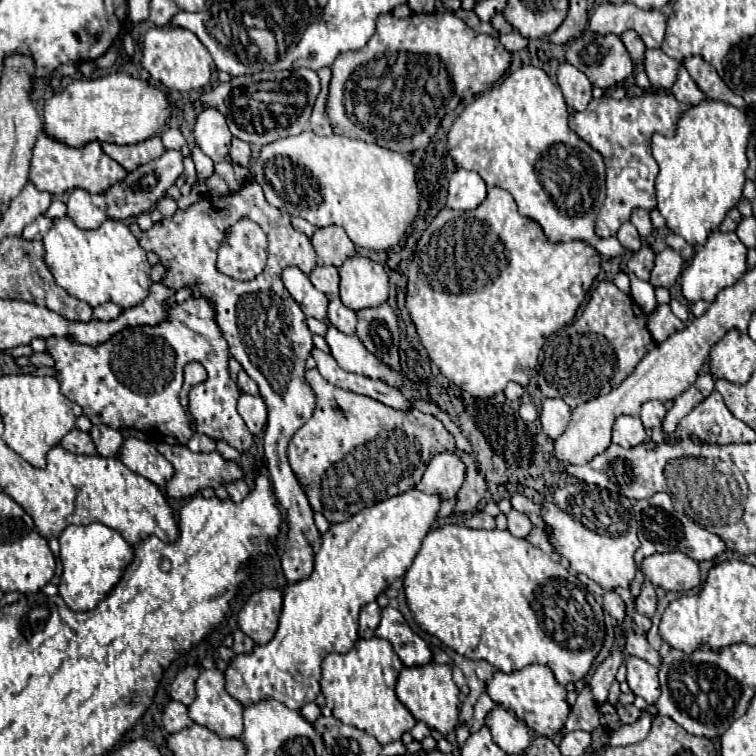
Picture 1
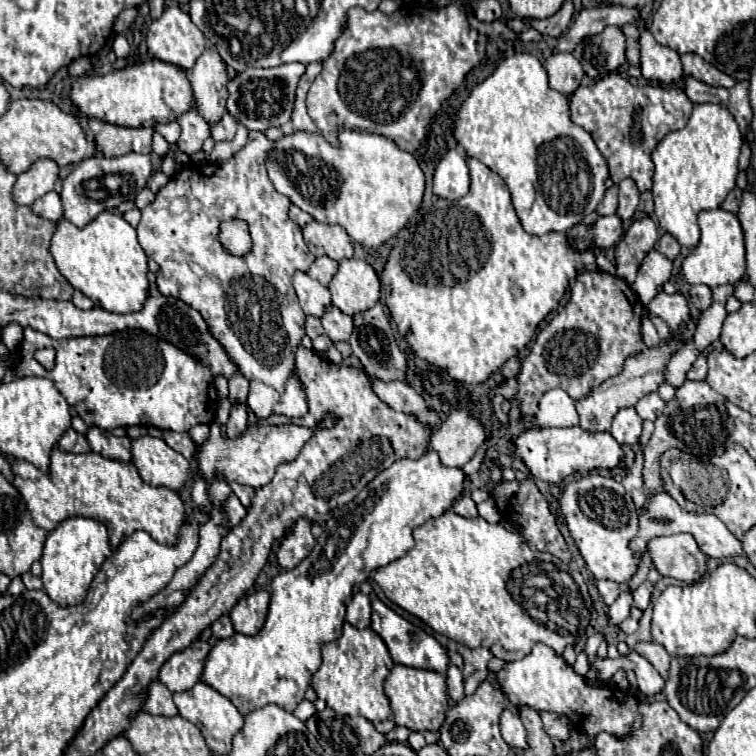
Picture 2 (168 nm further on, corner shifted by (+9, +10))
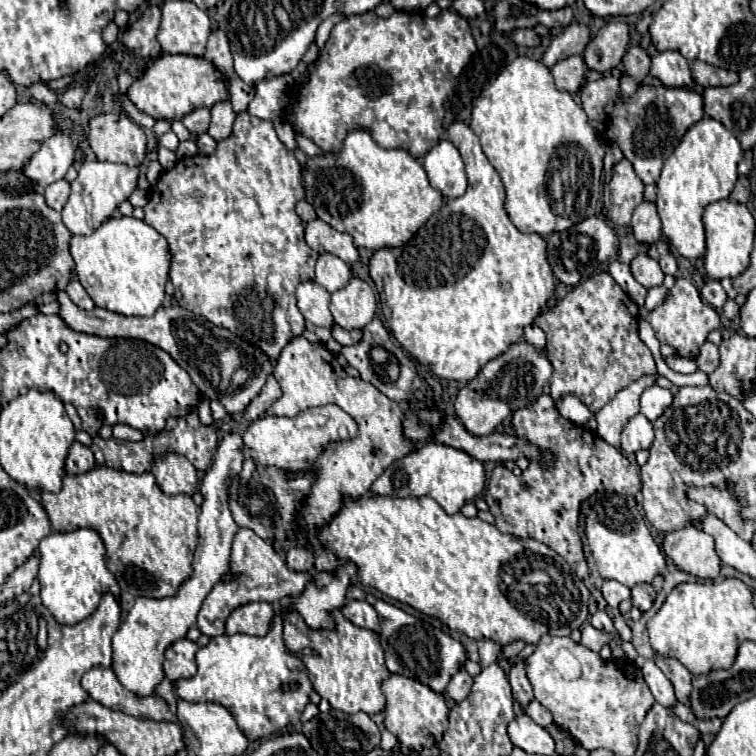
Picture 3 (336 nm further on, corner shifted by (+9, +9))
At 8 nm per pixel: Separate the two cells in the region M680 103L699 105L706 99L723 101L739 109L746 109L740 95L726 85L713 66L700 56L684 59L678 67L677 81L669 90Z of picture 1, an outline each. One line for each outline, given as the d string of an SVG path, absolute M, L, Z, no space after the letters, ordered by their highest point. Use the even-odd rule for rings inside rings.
M700 56L684 59L681 62L693 81L697 83L699 89L706 95L706 99L713 101L723 101L728 105L733 105L739 109L746 109L746 103L740 95L726 85L725 81L719 77L713 66Z
M682 63L678 67L677 81L669 91L680 103L685 103L688 106L699 105L699 103L706 100L705 93L699 89L697 83L693 81Z

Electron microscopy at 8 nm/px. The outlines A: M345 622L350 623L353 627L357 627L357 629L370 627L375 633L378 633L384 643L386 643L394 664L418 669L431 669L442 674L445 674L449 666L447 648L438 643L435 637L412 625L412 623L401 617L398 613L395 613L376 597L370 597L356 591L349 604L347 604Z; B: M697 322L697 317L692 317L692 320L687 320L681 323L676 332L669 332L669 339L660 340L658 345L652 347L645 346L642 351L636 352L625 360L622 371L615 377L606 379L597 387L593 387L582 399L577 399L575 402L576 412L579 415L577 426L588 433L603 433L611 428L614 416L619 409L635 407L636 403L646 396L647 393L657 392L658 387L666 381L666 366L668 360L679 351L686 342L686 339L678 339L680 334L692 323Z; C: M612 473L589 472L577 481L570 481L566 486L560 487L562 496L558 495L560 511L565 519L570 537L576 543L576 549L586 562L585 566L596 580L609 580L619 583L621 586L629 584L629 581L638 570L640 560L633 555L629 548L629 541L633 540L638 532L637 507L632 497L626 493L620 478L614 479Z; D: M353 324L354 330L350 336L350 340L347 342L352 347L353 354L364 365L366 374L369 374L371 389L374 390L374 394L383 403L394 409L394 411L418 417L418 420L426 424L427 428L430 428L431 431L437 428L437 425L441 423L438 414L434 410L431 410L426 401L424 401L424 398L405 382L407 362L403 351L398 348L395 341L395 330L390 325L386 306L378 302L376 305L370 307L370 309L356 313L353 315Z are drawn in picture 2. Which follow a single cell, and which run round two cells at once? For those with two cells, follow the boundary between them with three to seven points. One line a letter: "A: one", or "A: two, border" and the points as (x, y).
A: two, border (372, 597), (370, 600), (370, 626)
B: one
C: one
D: two, border (369, 376), (376, 376), (381, 380), (404, 380)

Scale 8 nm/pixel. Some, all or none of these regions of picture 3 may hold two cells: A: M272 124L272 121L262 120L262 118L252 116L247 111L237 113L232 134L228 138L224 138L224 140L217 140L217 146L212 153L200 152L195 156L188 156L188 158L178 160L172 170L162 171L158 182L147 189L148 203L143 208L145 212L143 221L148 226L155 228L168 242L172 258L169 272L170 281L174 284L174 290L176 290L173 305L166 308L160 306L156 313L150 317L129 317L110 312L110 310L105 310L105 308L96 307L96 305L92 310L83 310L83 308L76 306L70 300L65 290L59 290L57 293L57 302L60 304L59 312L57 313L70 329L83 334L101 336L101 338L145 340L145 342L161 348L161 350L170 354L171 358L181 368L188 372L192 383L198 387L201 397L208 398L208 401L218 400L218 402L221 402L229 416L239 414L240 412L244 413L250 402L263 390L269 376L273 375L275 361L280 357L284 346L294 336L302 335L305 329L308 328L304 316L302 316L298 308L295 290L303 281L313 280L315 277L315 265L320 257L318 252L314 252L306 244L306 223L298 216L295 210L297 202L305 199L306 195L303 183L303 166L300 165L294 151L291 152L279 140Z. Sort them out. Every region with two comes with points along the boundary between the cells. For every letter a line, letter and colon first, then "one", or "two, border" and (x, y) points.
A: two, border (175, 302), (216, 325), (234, 331), (274, 361)

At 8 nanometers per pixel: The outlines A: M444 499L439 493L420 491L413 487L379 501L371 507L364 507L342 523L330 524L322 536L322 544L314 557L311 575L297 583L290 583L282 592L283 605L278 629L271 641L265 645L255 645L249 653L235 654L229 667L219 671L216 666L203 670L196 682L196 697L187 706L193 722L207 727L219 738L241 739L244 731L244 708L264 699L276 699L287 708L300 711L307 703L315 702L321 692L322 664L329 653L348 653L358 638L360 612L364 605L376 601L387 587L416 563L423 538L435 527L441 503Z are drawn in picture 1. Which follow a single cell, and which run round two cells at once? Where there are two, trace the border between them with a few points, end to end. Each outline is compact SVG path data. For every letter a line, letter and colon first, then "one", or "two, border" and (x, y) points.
A: two, border (224, 672), (224, 688), (243, 708)

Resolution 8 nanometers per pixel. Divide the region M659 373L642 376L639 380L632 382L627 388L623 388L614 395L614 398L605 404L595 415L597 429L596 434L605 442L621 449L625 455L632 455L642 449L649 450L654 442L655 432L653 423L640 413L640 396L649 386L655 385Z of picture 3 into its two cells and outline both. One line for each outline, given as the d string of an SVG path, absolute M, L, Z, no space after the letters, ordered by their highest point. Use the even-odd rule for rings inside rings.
M659 373L642 376L614 395L595 415L596 434L605 442L621 449L621 432L634 415L640 413L640 396L649 386L655 385Z
M636 414L622 429L621 451L628 456L642 449L649 450L654 442L654 437L653 423L644 414Z

